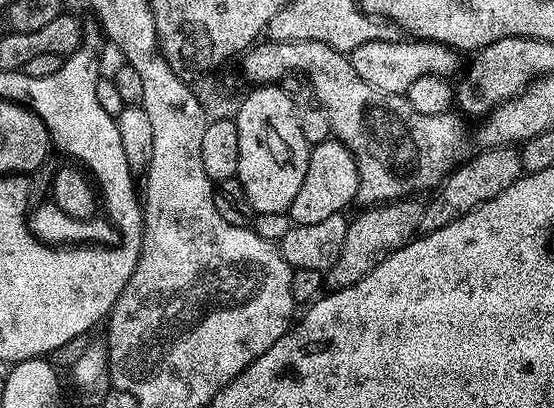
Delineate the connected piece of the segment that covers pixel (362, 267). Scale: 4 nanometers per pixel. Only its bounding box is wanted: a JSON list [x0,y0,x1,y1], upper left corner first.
[326,196,424,288]

